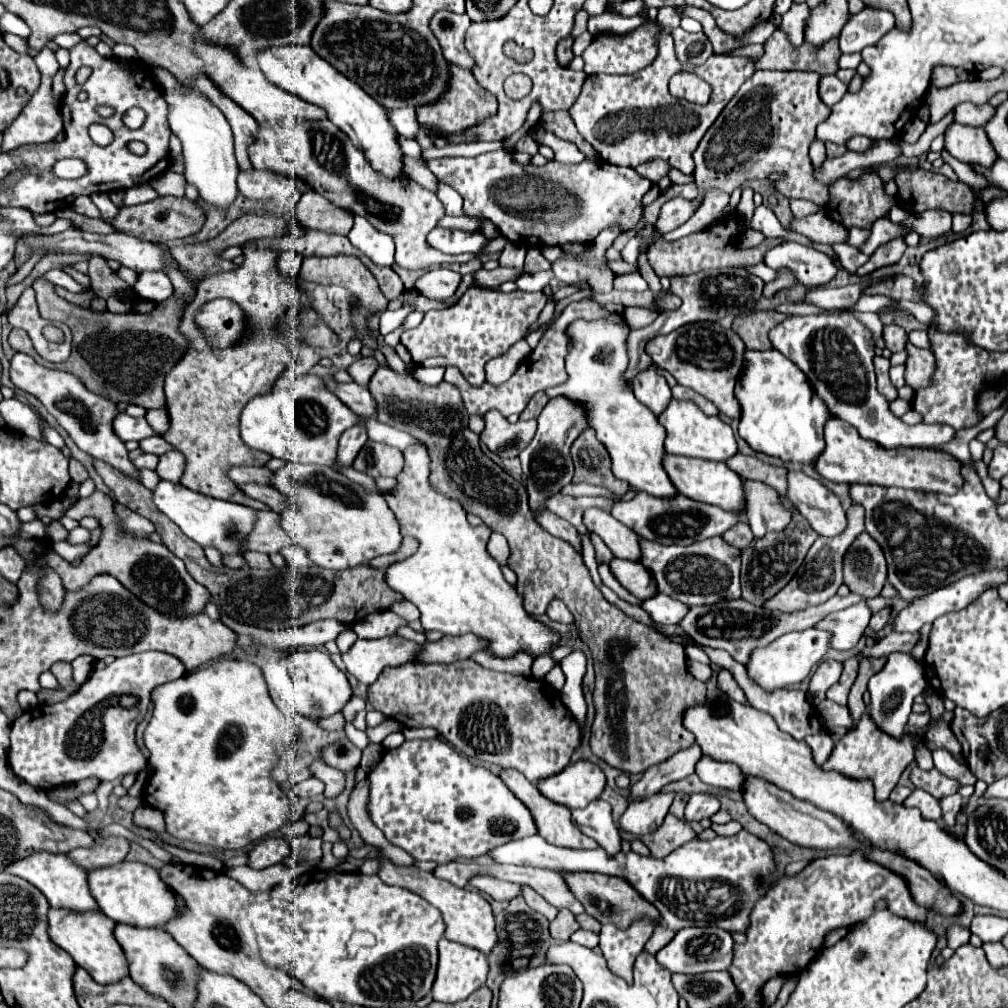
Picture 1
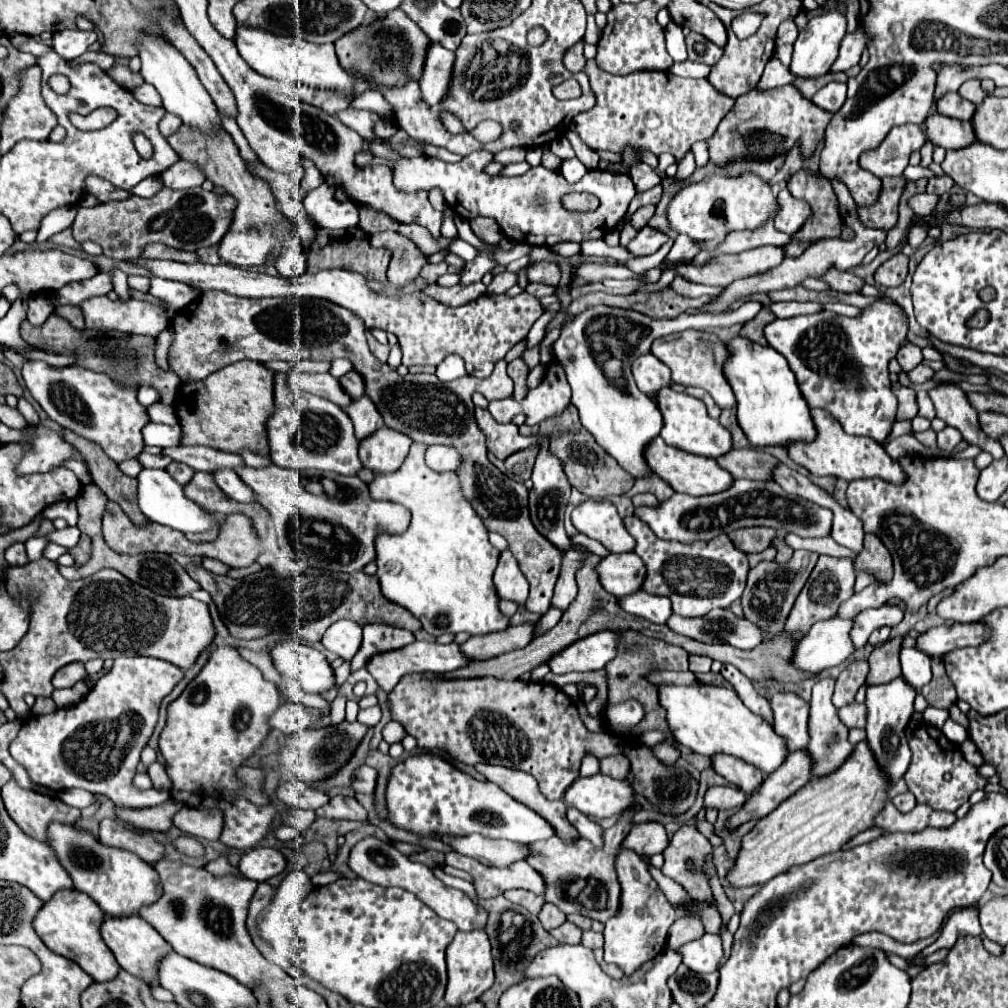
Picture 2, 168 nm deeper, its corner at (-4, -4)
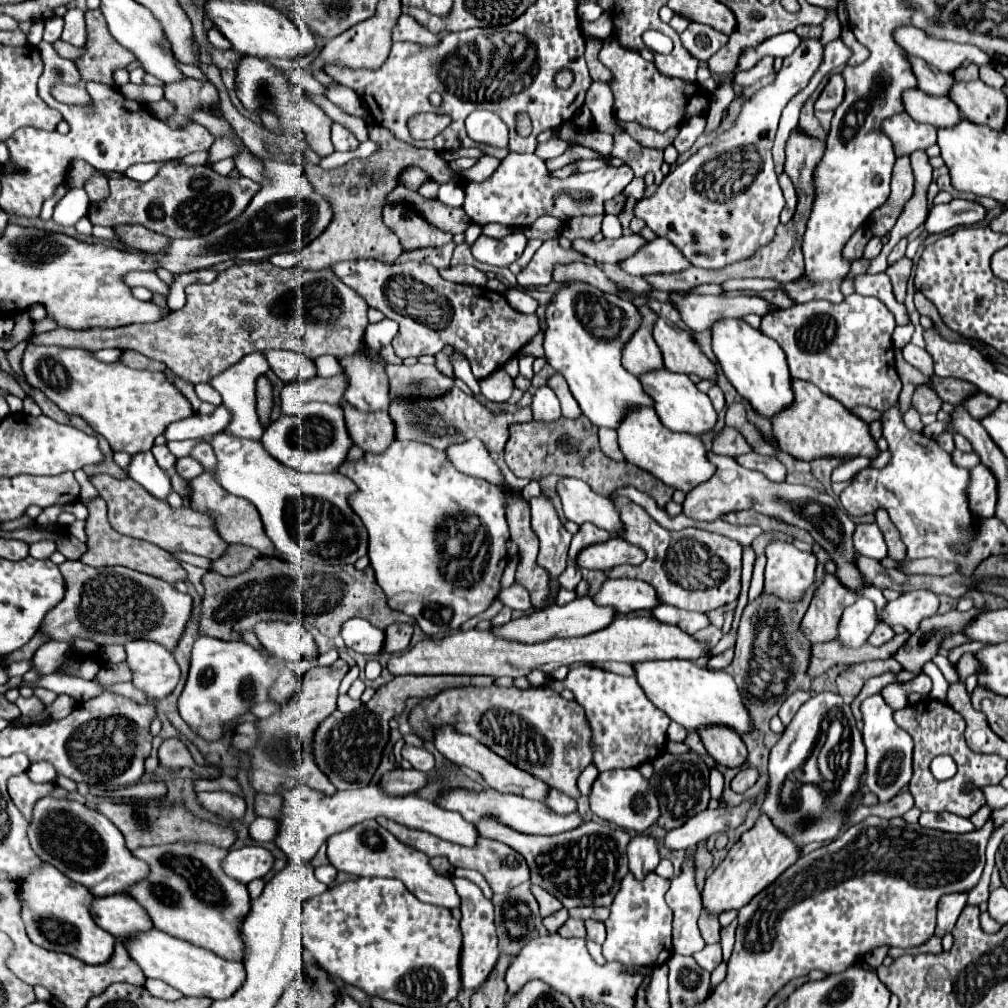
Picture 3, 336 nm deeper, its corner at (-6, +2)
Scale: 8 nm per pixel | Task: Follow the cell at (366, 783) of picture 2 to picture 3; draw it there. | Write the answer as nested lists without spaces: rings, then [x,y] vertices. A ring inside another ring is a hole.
[[[390,770],[384,778],[382,778],[382,786],[390,792],[390,794],[412,794],[420,788],[424,788],[428,784],[428,776],[424,772],[418,770]]]

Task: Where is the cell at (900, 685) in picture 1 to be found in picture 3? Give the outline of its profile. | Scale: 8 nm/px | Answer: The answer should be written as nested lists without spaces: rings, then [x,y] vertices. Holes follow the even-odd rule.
[[[874,694],[862,702],[864,716],[864,746],[866,746],[866,780],[864,784],[878,796],[880,804],[892,800],[912,778],[912,736],[902,730],[894,718],[892,708],[882,700],[880,694]]]

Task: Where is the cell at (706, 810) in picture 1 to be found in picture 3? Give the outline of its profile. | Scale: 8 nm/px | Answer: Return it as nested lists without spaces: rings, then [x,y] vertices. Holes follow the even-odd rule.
[[[750,768],[748,770],[740,770],[734,780],[732,780],[732,790],[738,792],[738,794],[744,794],[750,786],[754,786],[758,780],[758,770],[756,768]]]

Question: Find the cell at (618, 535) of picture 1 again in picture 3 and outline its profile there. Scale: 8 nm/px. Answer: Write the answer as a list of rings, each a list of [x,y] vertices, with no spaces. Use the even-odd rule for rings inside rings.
[[[562,478],[556,484],[556,490],[568,520],[576,524],[592,522],[598,528],[608,530],[612,536],[616,536],[622,530],[622,520],[614,502],[608,500],[606,496],[596,494],[582,480]]]

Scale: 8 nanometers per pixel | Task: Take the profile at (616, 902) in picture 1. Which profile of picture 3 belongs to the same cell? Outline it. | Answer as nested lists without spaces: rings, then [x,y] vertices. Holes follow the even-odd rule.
[[[482,818],[482,822],[476,822],[474,828],[478,836],[504,842],[518,850],[528,862],[532,884],[542,886],[566,908],[610,906],[622,878],[628,874],[626,846],[630,842],[630,834],[622,828],[584,822],[582,826],[556,836],[530,836],[496,822],[496,818]]]

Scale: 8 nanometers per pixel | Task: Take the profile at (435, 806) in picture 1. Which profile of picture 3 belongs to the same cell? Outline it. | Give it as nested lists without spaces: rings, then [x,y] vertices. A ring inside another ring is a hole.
[[[450,790],[440,798],[440,806],[446,810],[454,810],[460,812],[464,820],[468,822],[478,822],[484,816],[494,816],[500,822],[504,822],[506,826],[524,832],[524,834],[544,834],[544,836],[552,836],[552,834],[560,834],[560,832],[568,832],[576,826],[580,826],[584,822],[584,818],[580,814],[556,814],[554,810],[548,810],[548,806],[540,800],[526,800],[522,796],[514,796],[514,794],[500,794],[496,790],[482,790],[482,792],[470,792],[470,790]]]

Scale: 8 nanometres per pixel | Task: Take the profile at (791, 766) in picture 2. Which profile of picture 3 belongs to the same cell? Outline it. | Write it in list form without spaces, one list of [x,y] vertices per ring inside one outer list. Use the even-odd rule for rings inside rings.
[[[744,800],[738,808],[716,808],[716,810],[708,808],[702,814],[692,816],[684,826],[670,830],[664,838],[664,846],[668,850],[696,848],[696,844],[700,840],[710,838],[712,834],[716,834],[720,830],[740,826],[752,804],[754,804],[752,800]]]

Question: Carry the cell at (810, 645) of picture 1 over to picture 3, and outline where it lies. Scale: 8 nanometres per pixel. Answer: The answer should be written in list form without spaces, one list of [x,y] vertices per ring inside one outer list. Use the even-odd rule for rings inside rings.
[[[858,598],[852,606],[844,610],[844,616],[838,626],[838,640],[844,646],[858,648],[868,640],[878,622],[880,618],[874,602],[868,598]]]

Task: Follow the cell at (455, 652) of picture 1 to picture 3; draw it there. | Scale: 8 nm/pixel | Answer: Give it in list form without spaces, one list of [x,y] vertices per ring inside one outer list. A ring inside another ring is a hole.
[[[584,596],[584,598],[578,598],[570,604],[564,604],[564,606],[548,606],[544,610],[538,610],[538,612],[532,612],[530,616],[522,616],[518,620],[510,620],[508,624],[496,628],[494,632],[498,636],[504,636],[504,638],[512,638],[512,640],[520,640],[520,642],[526,642],[526,644],[534,644],[534,642],[544,642],[544,640],[552,640],[552,638],[568,638],[568,636],[586,636],[586,634],[592,634],[592,632],[598,632],[602,628],[606,628],[616,616],[616,608],[612,606],[596,606],[592,602],[592,598]]]

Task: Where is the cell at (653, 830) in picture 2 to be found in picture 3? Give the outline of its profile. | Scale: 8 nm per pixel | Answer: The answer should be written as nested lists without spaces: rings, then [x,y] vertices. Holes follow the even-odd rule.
[[[646,834],[634,836],[628,844],[628,860],[630,860],[630,872],[636,876],[636,880],[646,878],[646,874],[654,872],[660,862],[658,842]]]

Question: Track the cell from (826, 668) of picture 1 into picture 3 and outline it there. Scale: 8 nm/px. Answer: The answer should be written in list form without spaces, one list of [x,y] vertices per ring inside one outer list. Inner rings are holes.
[[[822,692],[814,698],[810,698],[798,710],[794,720],[786,726],[782,738],[776,742],[776,746],[770,752],[768,774],[770,774],[768,794],[764,798],[760,814],[768,816],[770,822],[780,832],[788,834],[796,842],[798,848],[804,848],[810,842],[830,842],[842,832],[842,826],[848,820],[848,812],[840,802],[848,804],[848,798],[852,798],[860,790],[860,784],[864,778],[864,744],[862,744],[862,734],[856,732],[856,722],[850,712],[850,706],[846,706],[842,702],[840,694]],[[830,712],[842,714],[844,726],[846,728],[850,726],[850,734],[844,734],[844,740],[850,742],[850,758],[848,758],[850,764],[848,764],[848,770],[844,772],[840,788],[836,792],[822,792],[818,786],[806,784],[802,780],[802,776],[804,776],[802,768],[804,768],[804,762],[808,760],[808,754],[812,754],[812,750],[814,750],[814,742],[818,740],[824,716],[828,716]]]

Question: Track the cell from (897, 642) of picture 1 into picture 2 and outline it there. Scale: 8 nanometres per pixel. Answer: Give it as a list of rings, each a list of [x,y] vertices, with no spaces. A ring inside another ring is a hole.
[[[948,624],[930,628],[928,632],[916,638],[916,650],[930,654],[932,658],[942,656],[950,650],[964,648],[964,646],[978,646],[986,638],[986,630],[982,624]]]

